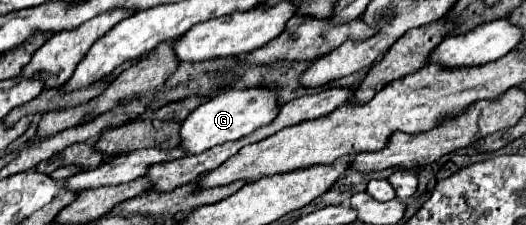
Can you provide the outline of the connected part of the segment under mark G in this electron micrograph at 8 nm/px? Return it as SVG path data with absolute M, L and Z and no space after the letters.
M249 87L249 89L229 89L215 95L213 99L199 105L181 127L181 147L189 149L189 155L199 155L215 145L237 141L251 131L269 125L279 113L279 95L267 87Z

